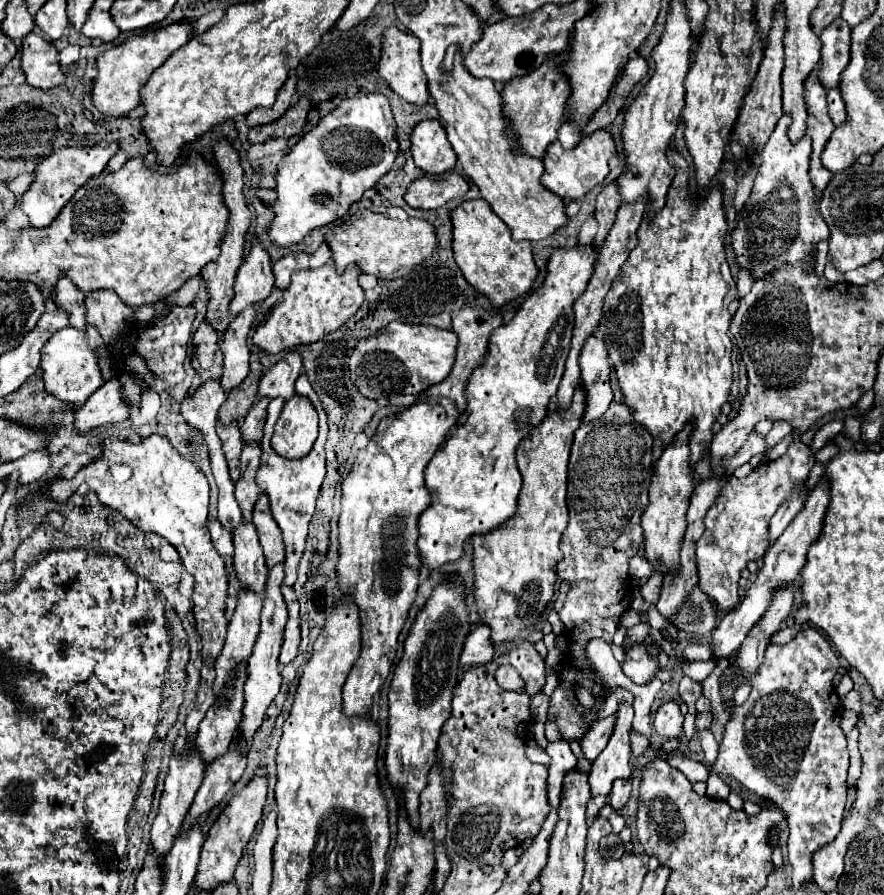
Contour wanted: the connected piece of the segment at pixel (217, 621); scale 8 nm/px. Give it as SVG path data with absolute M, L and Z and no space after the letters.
M162 436L144 438L140 444L130 444L118 438L106 438L102 442L102 456L96 458L92 464L80 468L80 472L72 478L56 478L42 490L52 496L56 502L66 502L80 484L88 484L92 492L96 492L98 500L122 516L126 516L134 526L144 532L154 532L166 538L180 554L184 568L194 576L194 618L196 630L202 640L202 678L196 704L188 714L184 728L188 748L192 750L194 738L198 736L198 726L206 716L208 708L214 704L212 682L214 682L214 660L220 654L226 638L228 620L224 616L226 610L226 596L228 596L228 578L222 556L216 552L210 532L208 532L208 498L210 488L206 476L188 460L184 460L176 448Z

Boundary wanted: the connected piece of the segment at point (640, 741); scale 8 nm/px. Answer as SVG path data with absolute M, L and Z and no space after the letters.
M630 730L630 748L632 748L632 758L640 758L650 748L650 740L638 734L636 730Z

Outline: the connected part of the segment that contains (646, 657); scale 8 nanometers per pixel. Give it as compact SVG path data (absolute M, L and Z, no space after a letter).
M634 644L630 648L624 648L624 664L622 672L634 682L634 684L648 684L656 676L656 660L648 652L646 644Z

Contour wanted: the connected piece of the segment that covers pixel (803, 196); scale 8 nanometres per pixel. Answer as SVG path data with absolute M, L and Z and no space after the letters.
M784 114L778 120L776 130L768 138L764 150L760 152L760 166L750 198L768 196L768 202L746 204L738 214L738 228L732 232L732 246L738 264L740 268L748 268L756 280L758 276L770 274L782 264L802 262L804 256L812 252L820 240L830 236L830 230L818 212L818 198L808 176L812 138L806 134L800 138L800 142L790 142L786 134L790 122L790 114Z

